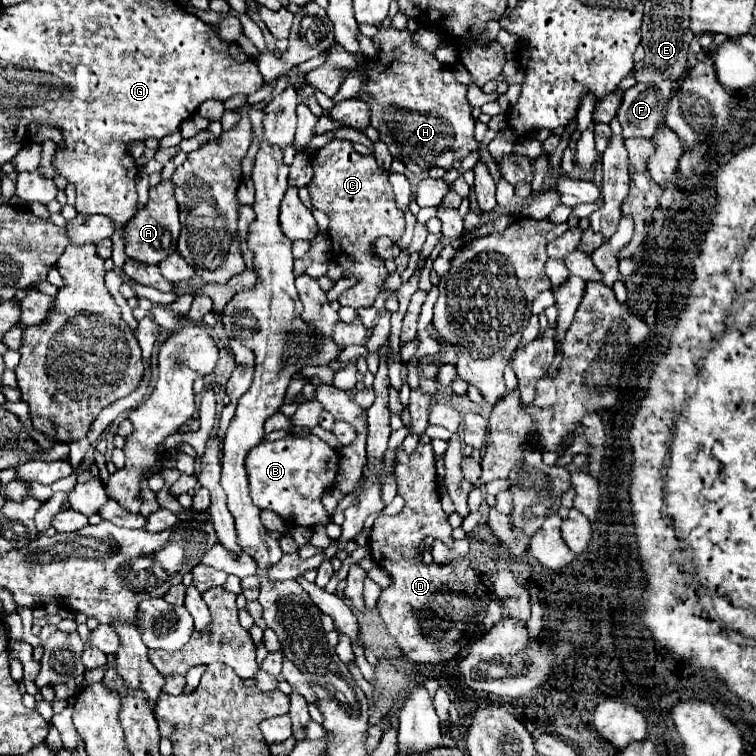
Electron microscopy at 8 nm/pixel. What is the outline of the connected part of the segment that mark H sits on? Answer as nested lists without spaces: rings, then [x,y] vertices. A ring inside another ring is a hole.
[[[379,29],[379,33],[371,39],[379,53],[359,65],[359,71],[365,75],[365,83],[357,99],[369,105],[371,125],[379,131],[379,141],[389,147],[389,153],[399,159],[409,171],[423,173],[431,167],[451,169],[455,159],[463,159],[467,153],[477,149],[477,141],[473,139],[475,121],[471,117],[471,105],[465,97],[467,87],[455,81],[453,69],[445,63],[439,63],[433,53],[427,53],[419,43],[415,43],[409,29]]]

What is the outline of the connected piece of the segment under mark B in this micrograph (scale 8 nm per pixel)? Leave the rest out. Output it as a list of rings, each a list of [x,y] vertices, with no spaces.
[[[289,433],[285,439],[279,439],[279,441],[261,441],[257,447],[253,447],[253,451],[249,451],[245,459],[245,469],[249,477],[251,499],[261,511],[273,511],[281,515],[289,525],[315,527],[317,523],[323,523],[323,525],[329,523],[329,513],[321,505],[321,495],[335,481],[335,475],[339,469],[339,455],[319,437],[311,433],[307,437],[295,437]]]

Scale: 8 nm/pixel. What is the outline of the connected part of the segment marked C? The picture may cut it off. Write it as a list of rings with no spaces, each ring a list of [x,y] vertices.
[[[333,139],[323,149],[315,151],[311,159],[313,179],[307,185],[315,209],[329,215],[329,237],[333,243],[333,257],[345,271],[345,277],[357,275],[359,283],[343,291],[337,301],[353,309],[371,307],[381,291],[389,271],[375,255],[375,239],[381,235],[397,241],[405,231],[403,213],[395,207],[395,195],[389,183],[389,171],[381,169],[373,155],[361,155],[349,141]]]

